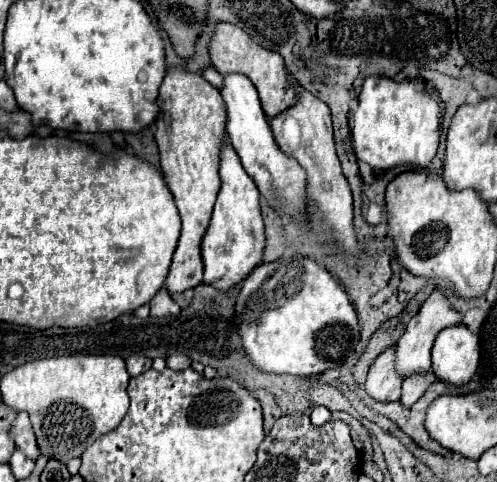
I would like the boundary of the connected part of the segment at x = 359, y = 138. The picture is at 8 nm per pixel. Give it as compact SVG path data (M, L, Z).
M368 76L358 96L358 108L352 116L352 138L358 160L378 170L398 164L426 166L438 150L442 124L442 106L434 90L420 78L402 82L386 76Z

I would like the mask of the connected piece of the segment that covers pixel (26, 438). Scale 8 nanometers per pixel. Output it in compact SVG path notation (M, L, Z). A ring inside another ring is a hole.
M26 412L18 414L18 418L14 422L14 428L12 428L12 436L14 436L16 448L20 448L28 458L36 460L40 456L36 436L34 436L34 430L32 430L32 422L30 422Z

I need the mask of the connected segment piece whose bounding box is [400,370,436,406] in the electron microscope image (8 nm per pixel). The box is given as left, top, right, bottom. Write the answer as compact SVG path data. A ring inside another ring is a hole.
M432 370L424 372L424 376L410 376L410 378L404 380L404 384L402 384L402 398L400 398L400 402L402 402L404 406L412 406L412 404L428 390L428 386L430 386L434 380L436 380L436 376L432 374Z

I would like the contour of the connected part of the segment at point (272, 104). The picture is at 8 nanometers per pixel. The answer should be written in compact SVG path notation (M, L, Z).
M226 22L218 24L212 44L210 44L210 56L212 56L212 66L222 76L238 72L238 74L244 74L246 78L250 78L250 82L256 86L256 90L260 94L262 108L268 118L278 116L280 112L284 112L292 104L296 104L296 88L290 82L290 76L288 76L282 56L278 52L258 46L244 30L236 28L234 24L226 24Z

